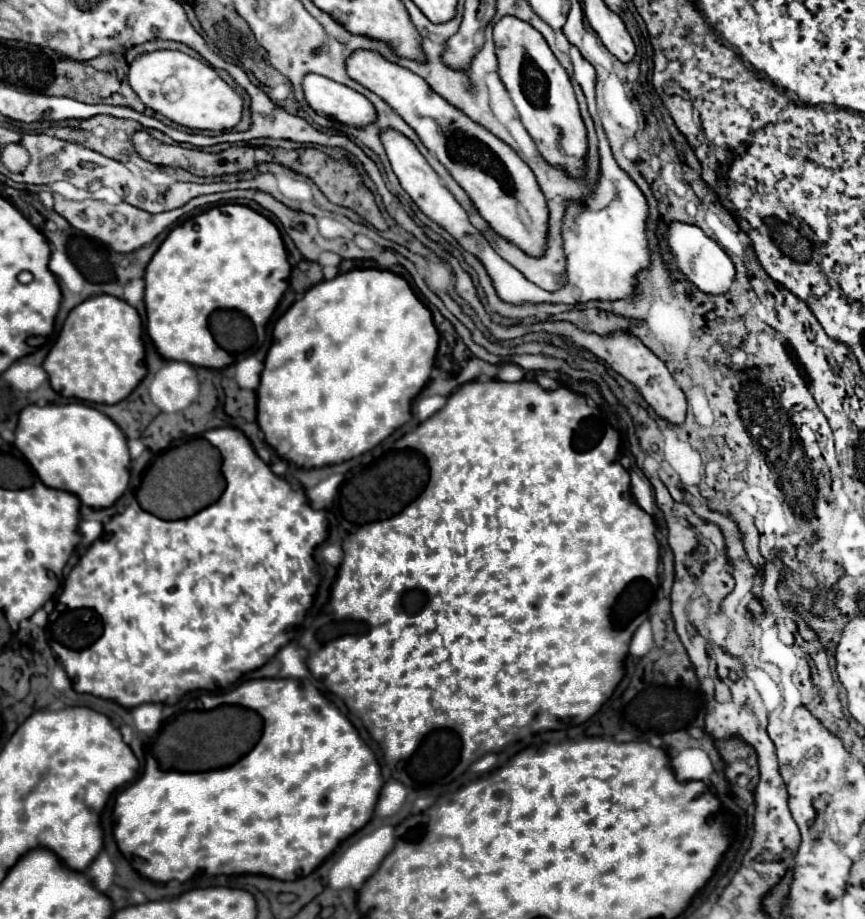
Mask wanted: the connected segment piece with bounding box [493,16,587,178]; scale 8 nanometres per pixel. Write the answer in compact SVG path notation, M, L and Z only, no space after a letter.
M505 16L503 20L499 20L495 24L493 38L495 38L495 48L497 48L497 58L499 58L499 78L505 84L509 98L513 100L513 104L519 112L519 118L521 118L525 130L529 132L529 136L533 138L535 146L539 148L541 156L551 166L563 168L569 178L585 178L585 174L587 174L587 130L585 130L583 118L579 114L575 92L573 92L573 86L571 86L571 80L569 80L565 68L557 62L557 58L549 50L547 42L543 40L541 34L527 22L521 22L513 16Z

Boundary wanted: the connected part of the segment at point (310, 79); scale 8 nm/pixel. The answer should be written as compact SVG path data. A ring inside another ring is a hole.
M307 74L303 90L307 104L321 116L333 116L337 122L355 128L367 128L377 120L375 106L365 96L325 76Z

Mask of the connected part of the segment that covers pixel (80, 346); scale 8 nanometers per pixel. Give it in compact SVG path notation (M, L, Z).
M109 294L89 298L75 306L63 322L61 334L49 350L43 368L49 374L49 384L65 398L79 398L99 404L117 404L147 374L143 366L141 318L125 300Z

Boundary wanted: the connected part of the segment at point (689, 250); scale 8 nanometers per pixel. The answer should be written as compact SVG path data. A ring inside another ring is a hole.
M673 222L669 226L669 234L667 234L667 242L675 254L677 266L679 270L705 294L711 296L725 296L735 280L735 266L731 262L731 258L723 252L723 248L705 236L705 232L699 226L691 226L691 224L681 224L681 222Z

